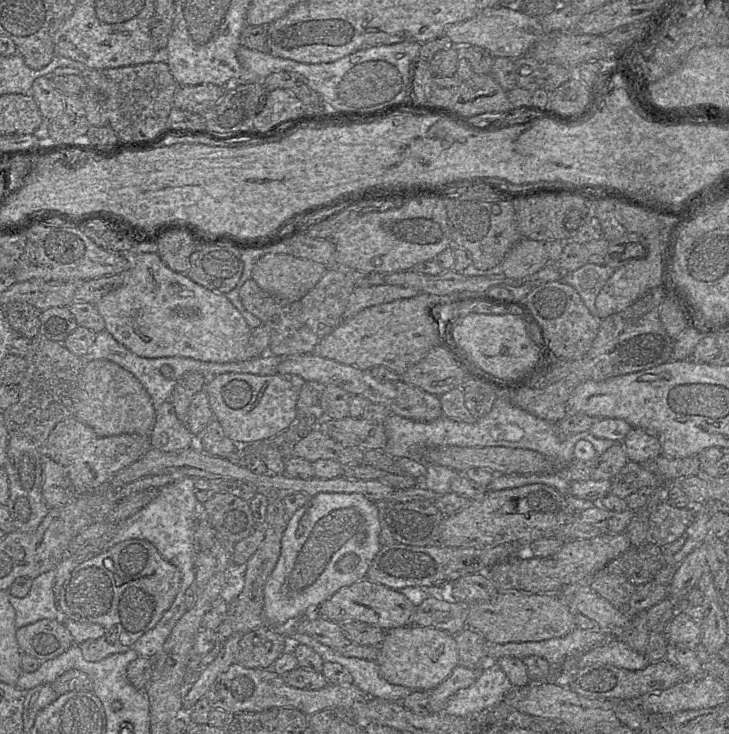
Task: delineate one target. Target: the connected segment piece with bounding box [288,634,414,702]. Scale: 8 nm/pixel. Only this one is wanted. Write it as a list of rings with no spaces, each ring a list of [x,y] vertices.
[[[294,634],[288,640],[293,644],[304,644],[313,648],[324,662],[335,662],[345,667],[352,675],[353,683],[369,697],[401,702],[414,692],[411,688],[386,681],[381,676],[376,661],[343,656],[308,634]]]

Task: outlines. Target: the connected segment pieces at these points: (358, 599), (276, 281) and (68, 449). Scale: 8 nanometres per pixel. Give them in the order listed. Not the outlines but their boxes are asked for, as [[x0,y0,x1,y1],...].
[[316,577,417,630],[252,254,327,302],[44,416,151,495]]

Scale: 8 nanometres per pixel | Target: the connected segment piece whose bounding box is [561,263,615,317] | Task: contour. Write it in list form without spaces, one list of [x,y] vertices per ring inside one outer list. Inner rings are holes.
[[[587,263],[567,273],[561,281],[575,288],[591,314],[598,317],[596,297],[614,271],[615,268],[606,265]]]

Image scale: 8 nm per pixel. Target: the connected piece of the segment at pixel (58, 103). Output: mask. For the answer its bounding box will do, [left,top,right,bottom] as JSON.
[30,76,65,120]

